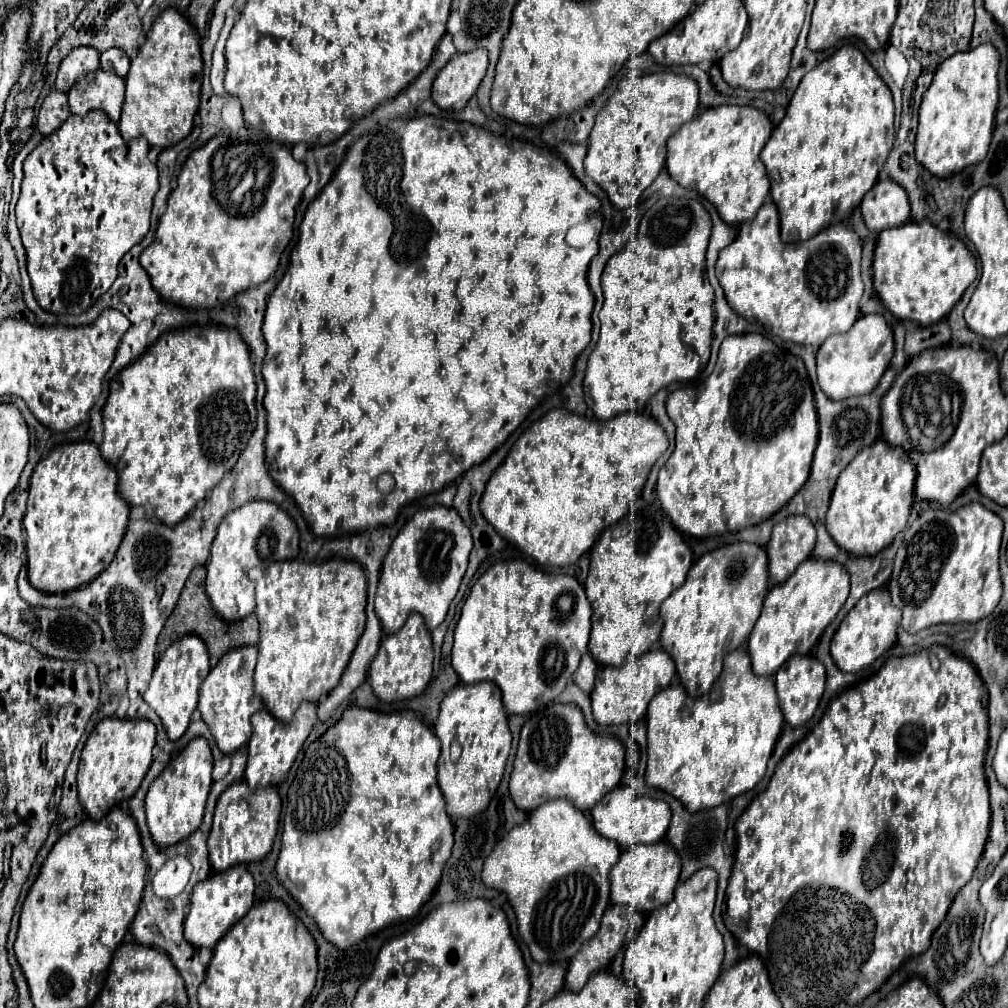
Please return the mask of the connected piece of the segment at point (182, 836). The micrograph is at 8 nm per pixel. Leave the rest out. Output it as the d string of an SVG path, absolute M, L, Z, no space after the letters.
M197 737L193 739L179 755L173 757L165 771L151 783L147 797L145 797L145 811L147 811L147 825L151 839L159 847L169 847L179 841L185 841L203 821L207 795L211 789L211 769L213 757L207 739Z

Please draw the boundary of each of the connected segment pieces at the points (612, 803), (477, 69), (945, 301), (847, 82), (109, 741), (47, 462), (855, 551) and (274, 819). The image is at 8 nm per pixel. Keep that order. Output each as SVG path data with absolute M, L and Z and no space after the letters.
M620 785L613 789L597 807L591 811L595 831L611 841L617 841L622 849L635 847L637 843L657 843L665 839L665 831L669 827L671 811L669 805L661 799L639 797L629 785Z
M485 49L457 53L435 77L431 99L441 109L463 109L485 77L487 63L489 57Z
M911 221L879 233L873 259L873 287L881 303L901 321L913 319L923 327L941 321L975 277L977 265L965 243L929 221Z
M845 45L811 69L791 97L785 119L775 127L761 151L761 161L771 181L771 197L779 209L781 241L799 243L833 223L847 221L853 209L859 207L863 195L877 183L879 165L887 161L893 137L891 91L857 47Z
M107 717L91 731L79 763L77 787L79 801L91 819L101 819L113 805L129 799L141 785L151 767L151 751L155 747L155 725L145 719Z
M77 441L56 446L37 463L29 485L29 501L23 519L23 527L27 529L25 549L29 583L43 593L67 593L87 585L113 561L125 535L127 519L129 505L117 495L117 471L101 459L97 445Z
M883 439L863 447L839 473L825 519L829 535L845 553L855 557L877 555L905 529L913 503L913 485L915 467L901 447L891 447Z
M245 781L233 783L227 791L221 793L213 817L213 827L207 839L209 863L215 871L225 871L237 863L261 861L273 847L273 839L279 829L281 817L281 799L275 787L265 787L257 793L251 793L245 787Z

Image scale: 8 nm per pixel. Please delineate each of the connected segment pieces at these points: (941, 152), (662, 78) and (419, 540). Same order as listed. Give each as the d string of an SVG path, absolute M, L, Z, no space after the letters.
M985 43L971 51L951 55L935 71L919 107L919 131L915 143L915 157L931 175L951 177L985 157L995 129L999 101L997 69L999 53L993 45Z
M650 73L643 77L625 77L619 85L617 91L609 97L605 107L599 111L595 125L589 135L589 151L585 157L585 171L587 175L599 183L611 203L617 209L625 210L631 207L637 197L655 181L655 177L661 173L665 165L665 145L667 139L683 125L689 123L695 117L697 105L699 105L699 87L697 83L687 77L687 75L677 75L677 73Z
M435 505L431 509L417 511L415 517L393 539L383 561L375 595L375 613L381 619L383 633L397 633L413 611L425 619L427 629L439 627L447 617L453 597L457 595L471 547L473 541L469 527L465 527L455 509Z

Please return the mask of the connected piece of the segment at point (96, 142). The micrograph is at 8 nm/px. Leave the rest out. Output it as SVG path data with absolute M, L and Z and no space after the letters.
M89 111L83 117L71 115L53 135L45 137L27 155L15 215L27 251L27 271L33 295L41 309L55 315L77 315L89 309L113 285L119 261L149 231L151 207L159 181L157 167L147 155L149 143L141 137L125 141L119 127L103 111Z

